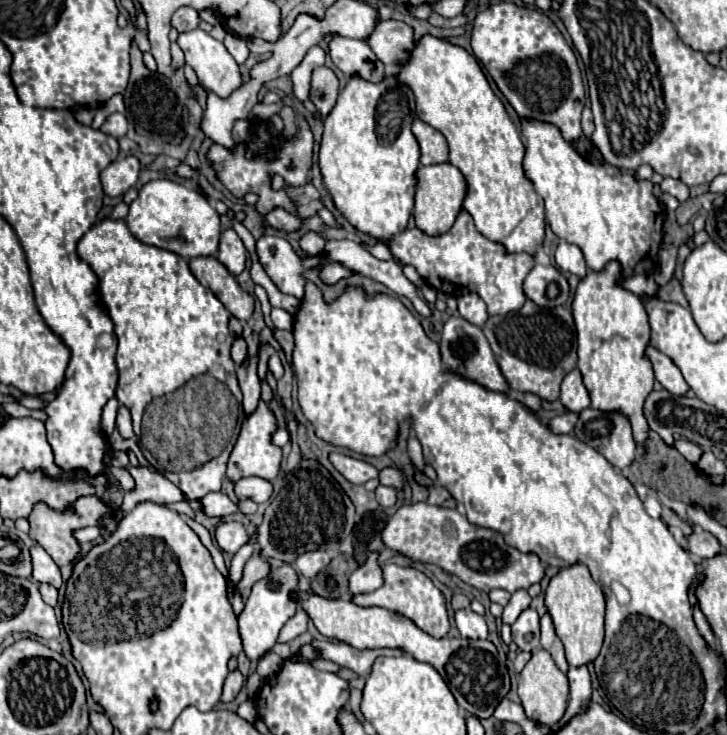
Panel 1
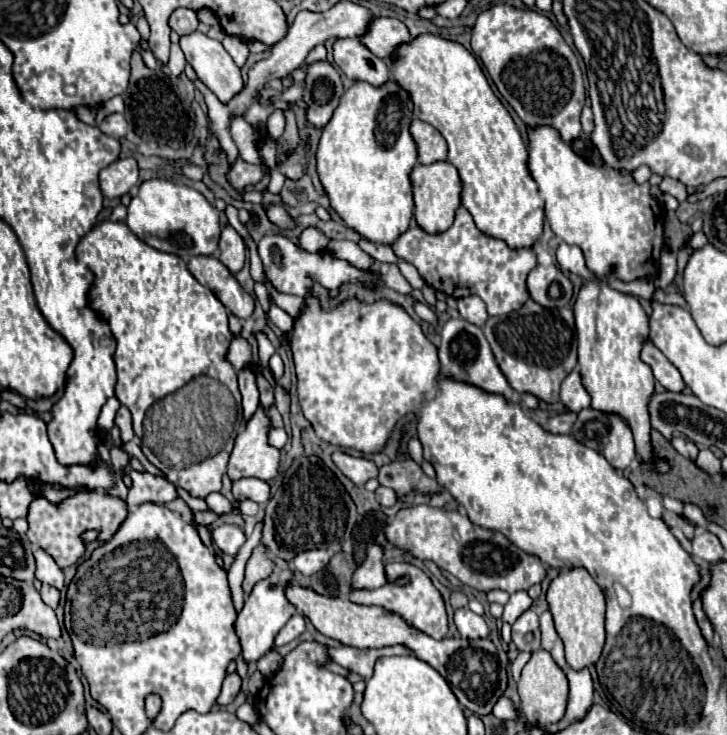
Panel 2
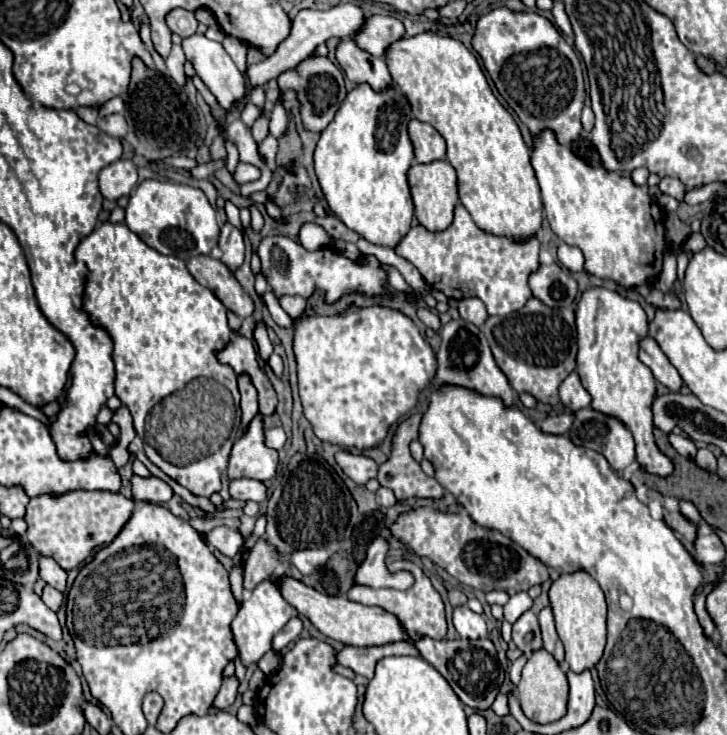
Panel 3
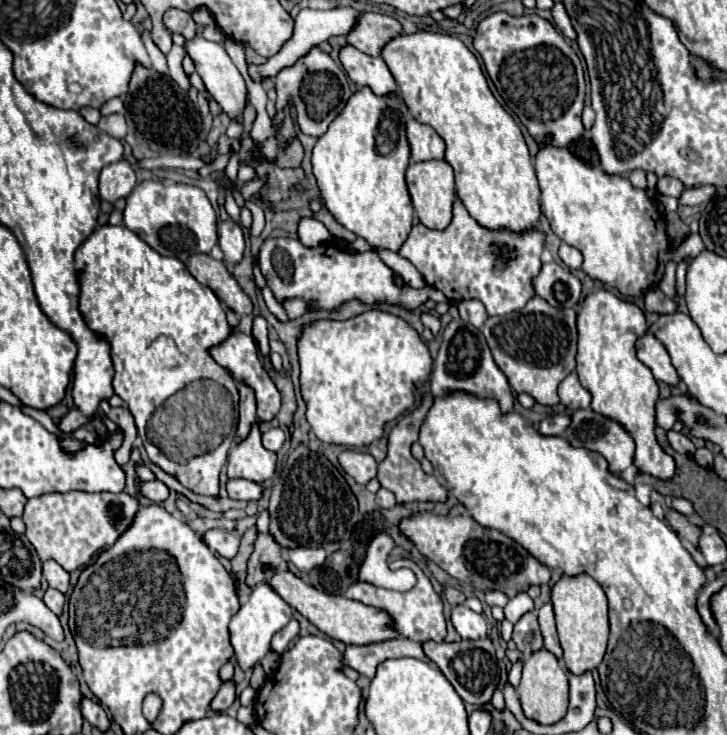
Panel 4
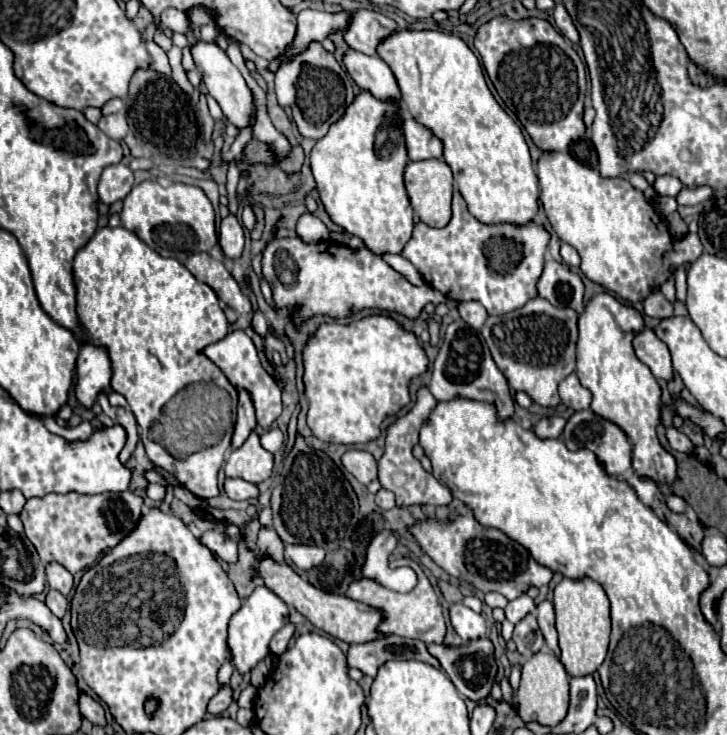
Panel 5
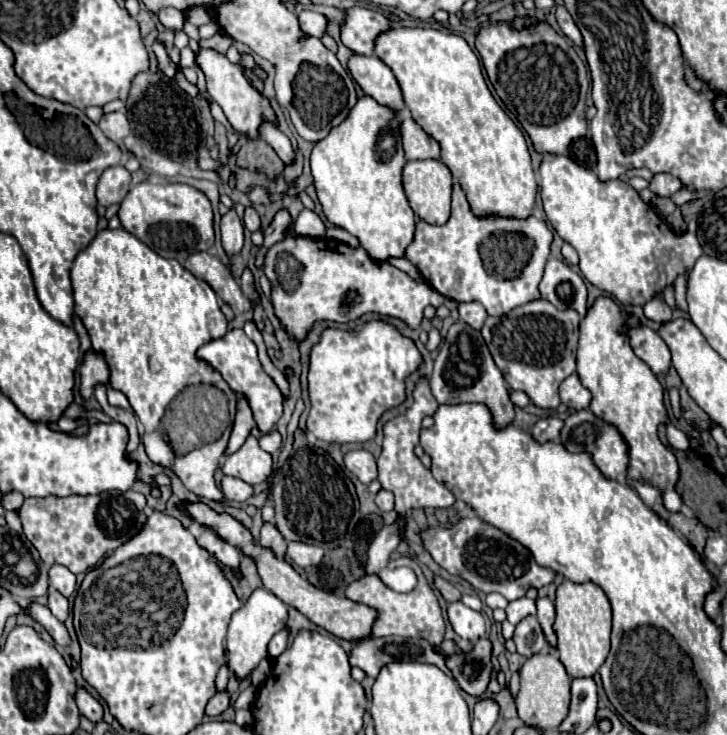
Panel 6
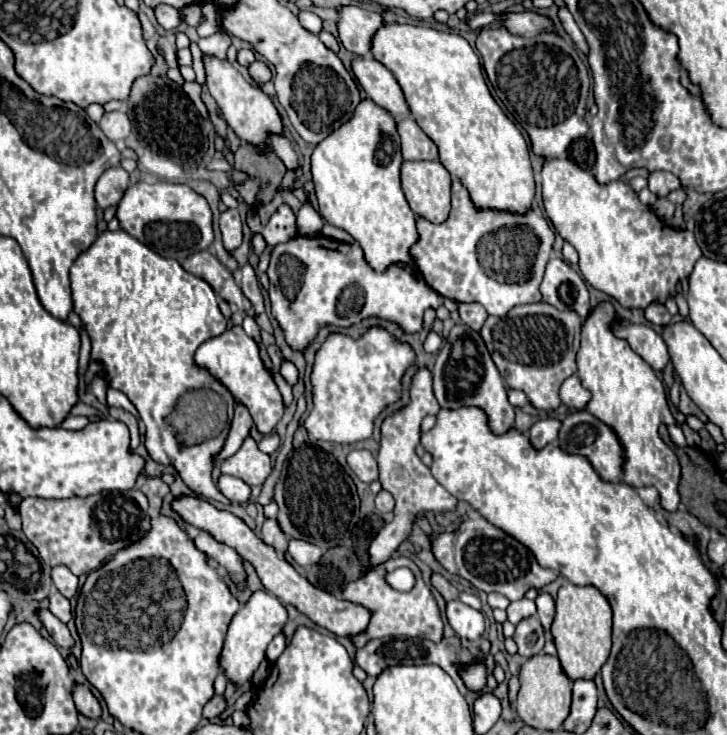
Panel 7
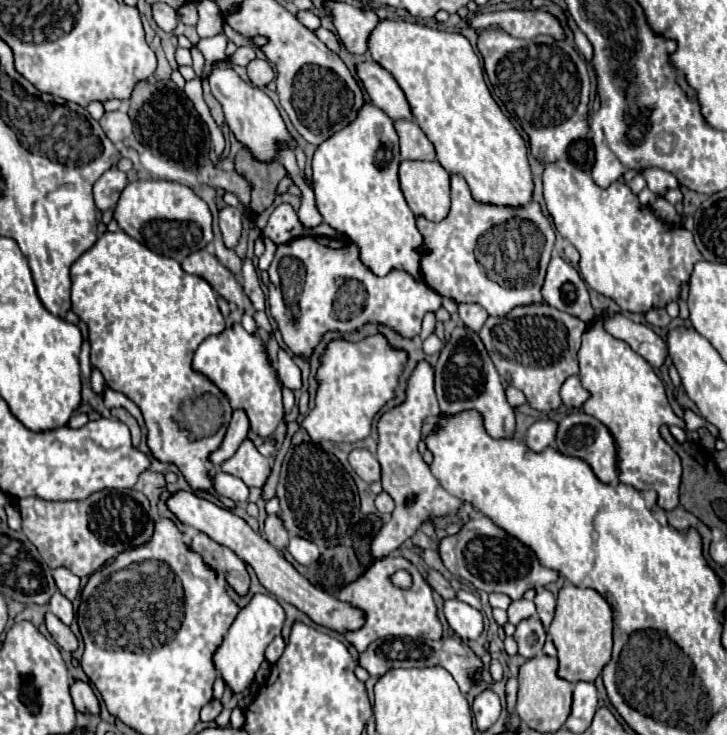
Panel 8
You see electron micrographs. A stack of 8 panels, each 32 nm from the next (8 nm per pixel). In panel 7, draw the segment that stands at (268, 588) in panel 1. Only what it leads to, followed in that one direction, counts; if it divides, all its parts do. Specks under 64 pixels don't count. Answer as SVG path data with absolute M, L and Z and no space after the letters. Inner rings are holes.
M256 590L250 600L234 614L226 640L224 640L224 648L222 648L222 656L220 656L220 666L226 670L228 680L232 680L234 684L242 686L244 682L248 682L254 674L254 670L260 666L260 662L266 658L266 646L268 642L282 632L284 624L288 620L286 608L284 604L272 596L266 590Z

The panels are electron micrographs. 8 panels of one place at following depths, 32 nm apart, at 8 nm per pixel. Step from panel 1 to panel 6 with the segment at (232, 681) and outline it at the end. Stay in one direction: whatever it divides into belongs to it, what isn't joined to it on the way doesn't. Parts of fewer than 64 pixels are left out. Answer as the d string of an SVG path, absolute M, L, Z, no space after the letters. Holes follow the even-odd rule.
M224 690L224 692L218 692L216 696L210 698L208 706L206 706L206 714L208 716L218 716L222 714L226 708L230 706L230 694Z

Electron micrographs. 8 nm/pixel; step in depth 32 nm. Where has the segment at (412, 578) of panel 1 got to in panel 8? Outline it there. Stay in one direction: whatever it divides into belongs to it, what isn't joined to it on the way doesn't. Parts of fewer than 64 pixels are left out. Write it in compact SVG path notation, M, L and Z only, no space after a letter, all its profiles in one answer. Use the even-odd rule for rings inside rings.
M388 556L388 558L376 560L358 580L350 582L340 592L338 598L344 602L350 602L352 606L366 612L366 624L356 632L346 632L346 640L358 652L364 652L370 642L384 638L384 636L400 636L400 638L422 636L422 638L430 638L430 640L442 638L442 624L438 620L438 608L432 598L432 588L422 578L422 574L416 570L416 566L402 556L398 556L398 558ZM402 568L408 570L414 578L412 588L408 588L408 590L400 590L390 582L390 574L394 574L396 570L402 570Z

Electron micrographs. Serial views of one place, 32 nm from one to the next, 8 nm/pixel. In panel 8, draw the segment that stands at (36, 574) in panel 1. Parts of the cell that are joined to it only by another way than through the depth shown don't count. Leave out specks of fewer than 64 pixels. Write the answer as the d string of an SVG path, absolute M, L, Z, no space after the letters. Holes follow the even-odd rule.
M56 568L52 572L54 576L54 582L58 586L58 590L68 598L68 600L74 600L80 592L80 578L74 576L68 568Z

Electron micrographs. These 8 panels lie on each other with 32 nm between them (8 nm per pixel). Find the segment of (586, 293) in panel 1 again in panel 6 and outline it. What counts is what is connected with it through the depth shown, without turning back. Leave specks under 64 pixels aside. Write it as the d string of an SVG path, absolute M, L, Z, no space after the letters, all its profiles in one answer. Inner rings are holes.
M598 296L580 320L576 373L580 376L582 386L592 392L590 410L604 422L614 424L628 442L628 480L644 480L654 484L664 496L664 506L670 512L680 512L682 498L674 490L674 484L678 482L678 462L672 450L668 450L658 440L658 426L670 422L662 400L664 392L650 366L634 354L628 338L628 330L638 326L638 318L624 312L616 300L608 296Z

